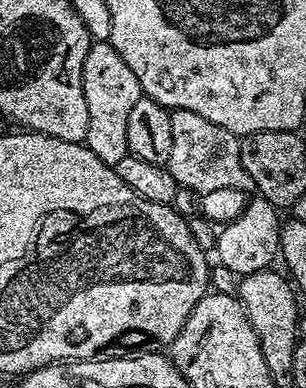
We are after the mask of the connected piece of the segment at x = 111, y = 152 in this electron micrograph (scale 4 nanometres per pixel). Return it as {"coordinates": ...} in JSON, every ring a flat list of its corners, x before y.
{"coordinates":[[92,41,85,56,83,69,83,87,85,88,85,105,89,107,89,128,85,144,107,166,115,166,127,154,129,144,128,125,131,109,137,100,144,97,141,84,129,64,111,47,110,42]]}

